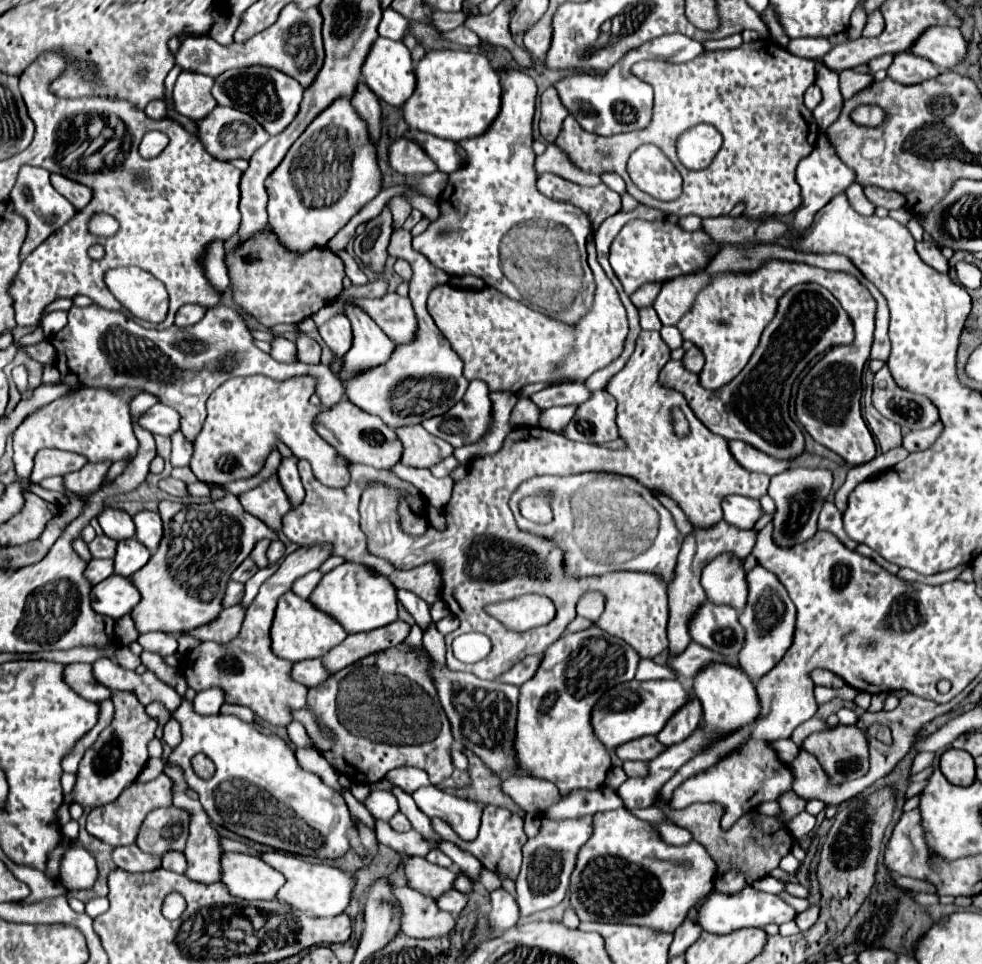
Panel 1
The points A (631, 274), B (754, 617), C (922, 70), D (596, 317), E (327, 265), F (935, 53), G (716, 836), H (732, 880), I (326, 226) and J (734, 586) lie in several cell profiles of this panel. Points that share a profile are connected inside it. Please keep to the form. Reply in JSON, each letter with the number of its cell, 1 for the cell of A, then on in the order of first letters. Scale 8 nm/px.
{"A":1,"B":2,"C":3,"D":4,"E":5,"F":6,"G":7,"H":7,"I":8,"J":9}

